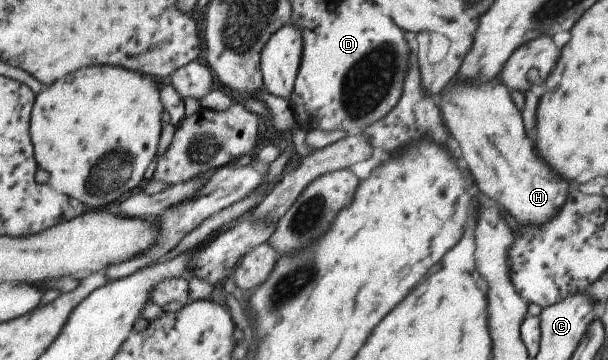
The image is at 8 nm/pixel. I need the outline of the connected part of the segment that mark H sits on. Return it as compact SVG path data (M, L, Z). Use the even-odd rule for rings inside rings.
M470 82L470 84L452 86L450 90L441 94L444 96L442 104L444 120L450 128L450 134L458 140L458 144L462 144L462 156L470 164L470 172L474 172L474 176L478 178L476 182L480 190L498 204L502 204L515 218L518 226L543 227L551 223L566 204L570 188L568 182L558 172L554 172L554 168L550 168L550 164L542 160L540 154L536 152L538 150L536 142L530 140L530 136L526 134L522 114L510 96L510 90L506 92L506 86L500 82L482 84L482 86L472 86Z

